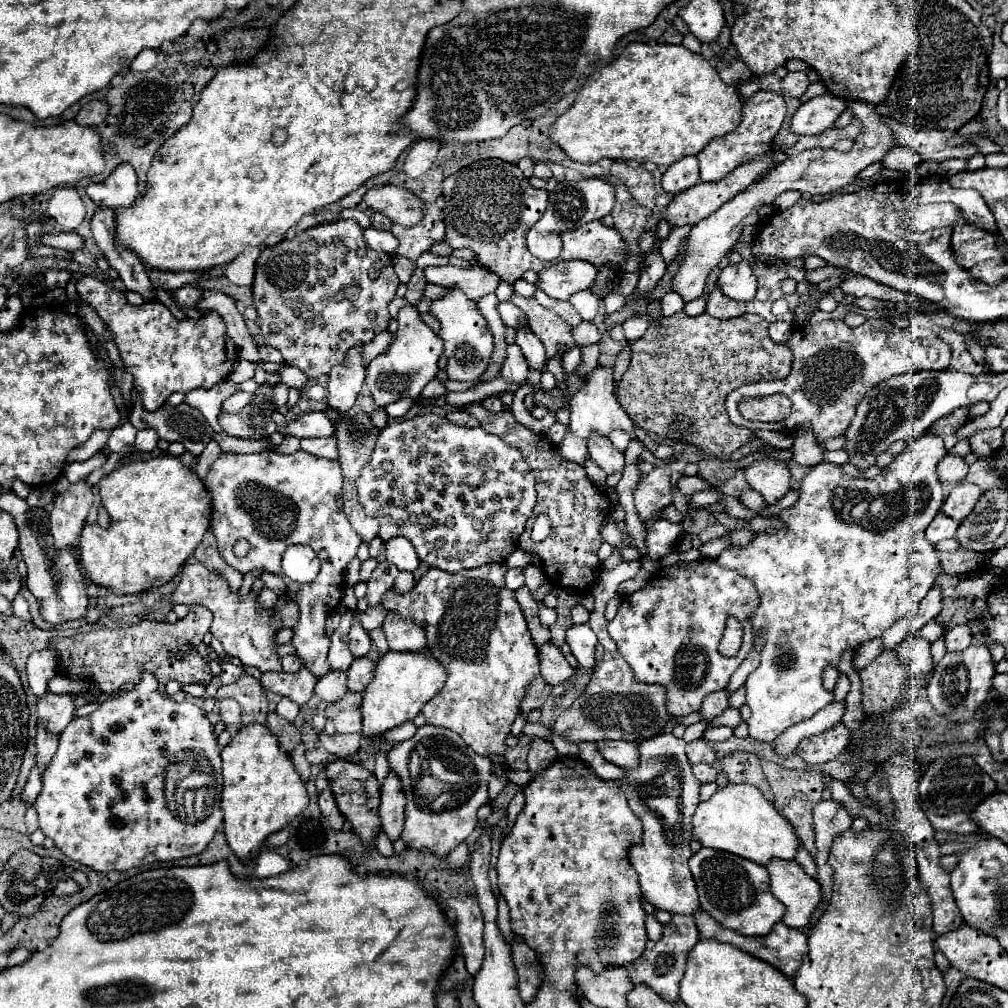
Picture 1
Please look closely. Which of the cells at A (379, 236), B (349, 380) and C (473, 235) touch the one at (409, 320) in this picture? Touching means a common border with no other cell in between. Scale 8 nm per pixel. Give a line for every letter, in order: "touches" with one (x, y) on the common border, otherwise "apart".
A: apart
B: touches (365, 374)
C: apart

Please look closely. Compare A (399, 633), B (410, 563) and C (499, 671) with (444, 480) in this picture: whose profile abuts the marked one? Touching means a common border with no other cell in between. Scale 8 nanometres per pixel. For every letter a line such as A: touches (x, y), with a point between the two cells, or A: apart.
A: apart
B: touches (408, 541)
C: touches (465, 568)

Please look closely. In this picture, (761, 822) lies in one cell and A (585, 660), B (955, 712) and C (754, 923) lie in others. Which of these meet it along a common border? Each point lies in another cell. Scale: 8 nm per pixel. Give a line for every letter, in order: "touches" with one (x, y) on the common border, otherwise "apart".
A: apart
B: apart
C: touches (735, 854)

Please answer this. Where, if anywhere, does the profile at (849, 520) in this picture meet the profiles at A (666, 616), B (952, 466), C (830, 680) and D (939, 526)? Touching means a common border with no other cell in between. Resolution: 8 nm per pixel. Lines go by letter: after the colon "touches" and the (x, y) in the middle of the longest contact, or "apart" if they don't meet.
A: touches (754, 587)
B: touches (936, 470)
C: touches (822, 682)
D: touches (927, 527)

